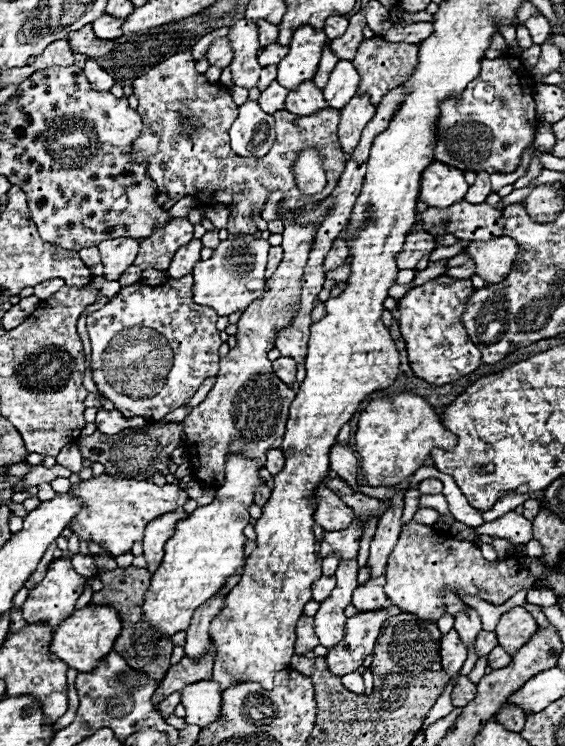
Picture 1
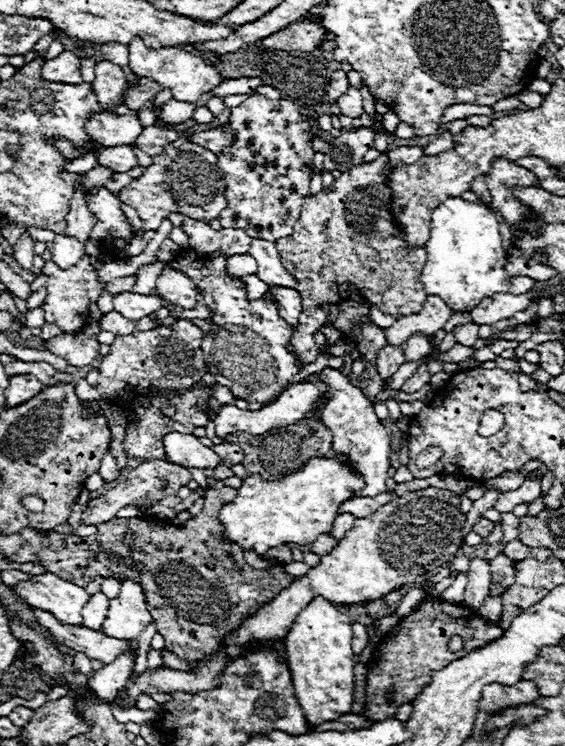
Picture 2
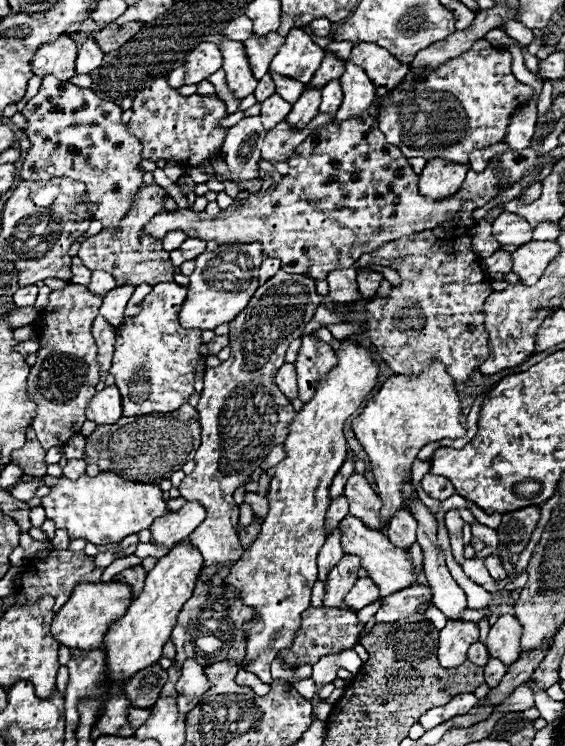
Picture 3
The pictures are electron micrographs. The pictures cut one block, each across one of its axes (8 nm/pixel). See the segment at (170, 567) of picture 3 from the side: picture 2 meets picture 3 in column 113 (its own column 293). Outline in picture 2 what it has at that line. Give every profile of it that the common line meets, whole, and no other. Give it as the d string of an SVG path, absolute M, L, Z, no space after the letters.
M314 598L296 618L290 634L286 636L286 656L288 666L292 670L294 692L300 708L304 710L304 718L308 726L320 726L322 722L338 720L342 714L348 714L354 702L354 650L352 650L352 624L348 616L338 612L326 598Z

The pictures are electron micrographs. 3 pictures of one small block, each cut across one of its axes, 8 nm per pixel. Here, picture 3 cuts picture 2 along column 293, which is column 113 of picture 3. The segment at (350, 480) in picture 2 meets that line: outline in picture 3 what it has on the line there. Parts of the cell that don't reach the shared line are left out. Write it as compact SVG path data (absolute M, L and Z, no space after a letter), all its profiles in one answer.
M100 472L98 476L80 476L78 480L60 478L52 492L42 498L46 518L56 522L56 528L68 530L70 538L86 538L92 544L120 542L130 534L146 530L154 518L168 512L162 500L162 490L156 484L126 482L112 472Z

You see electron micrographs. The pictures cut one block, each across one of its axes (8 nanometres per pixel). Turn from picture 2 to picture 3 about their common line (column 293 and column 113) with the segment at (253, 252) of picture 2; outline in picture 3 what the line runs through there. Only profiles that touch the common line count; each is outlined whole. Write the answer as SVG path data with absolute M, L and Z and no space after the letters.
M94 270L92 272L92 282L88 286L90 286L90 290L94 290L94 294L102 294L104 296L112 288L116 288L116 280L114 280L112 274L108 274L104 270Z

